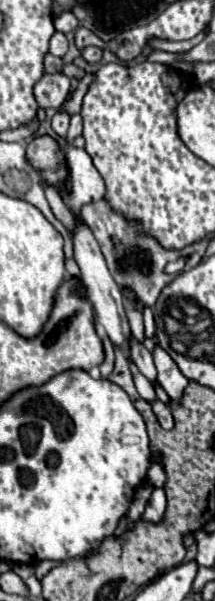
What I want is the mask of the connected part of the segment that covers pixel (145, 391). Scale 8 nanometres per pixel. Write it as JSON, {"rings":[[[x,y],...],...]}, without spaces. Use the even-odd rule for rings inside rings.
{"rings":[[[126,355],[126,359],[128,359],[128,363],[130,363],[130,371],[132,371],[132,375],[134,375],[134,385],[136,385],[138,393],[140,393],[140,397],[146,399],[146,401],[154,401],[154,399],[156,399],[156,393],[154,393],[152,383],[150,383],[148,379],[144,379],[144,375],[140,375],[140,369],[132,363],[132,359],[130,359],[128,355]]]}

